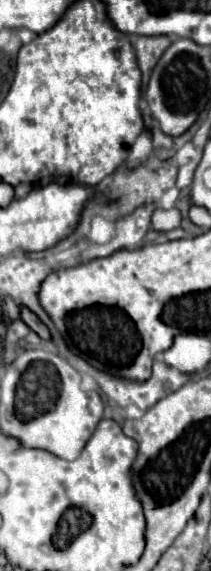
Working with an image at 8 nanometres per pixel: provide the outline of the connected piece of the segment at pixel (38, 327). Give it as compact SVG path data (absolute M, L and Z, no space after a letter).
M22 306L22 310L20 310L20 320L24 320L40 338L44 338L44 340L50 340L50 332L48 332L48 328L28 310L28 308L24 308Z

